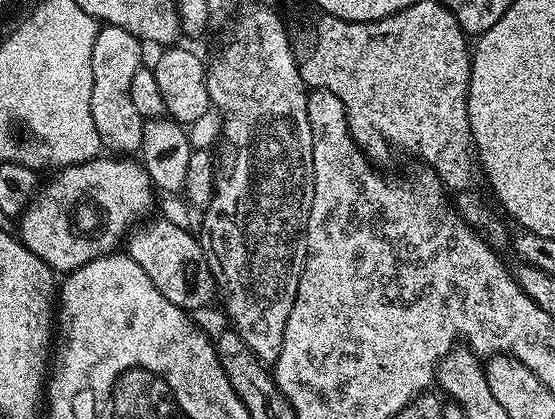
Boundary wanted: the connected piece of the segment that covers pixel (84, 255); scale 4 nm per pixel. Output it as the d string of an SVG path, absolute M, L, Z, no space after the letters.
M131 158L103 159L58 169L18 217L19 239L56 273L75 272L98 256L114 253L131 229L150 217L156 207L157 192L142 163L134 164Z

